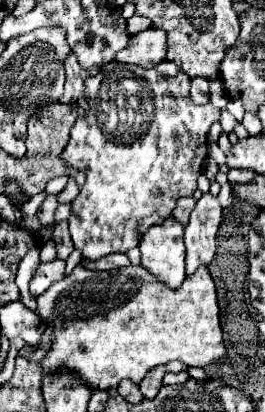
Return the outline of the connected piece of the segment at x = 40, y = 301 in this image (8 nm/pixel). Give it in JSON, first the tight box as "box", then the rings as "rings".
{"box":[37,265,225,391],"rings":[[[77,265],[71,275],[65,275],[59,283],[53,283],[51,289],[37,297],[37,315],[47,327],[53,327],[53,343],[41,361],[43,373],[67,371],[85,379],[93,391],[107,391],[117,387],[123,379],[141,383],[153,367],[175,359],[185,365],[205,367],[225,355],[217,291],[207,267],[199,267],[199,271],[195,271],[191,279],[185,279],[179,289],[169,289],[151,277],[149,271],[143,271],[141,265],[129,265],[113,271],[91,271]]]}

